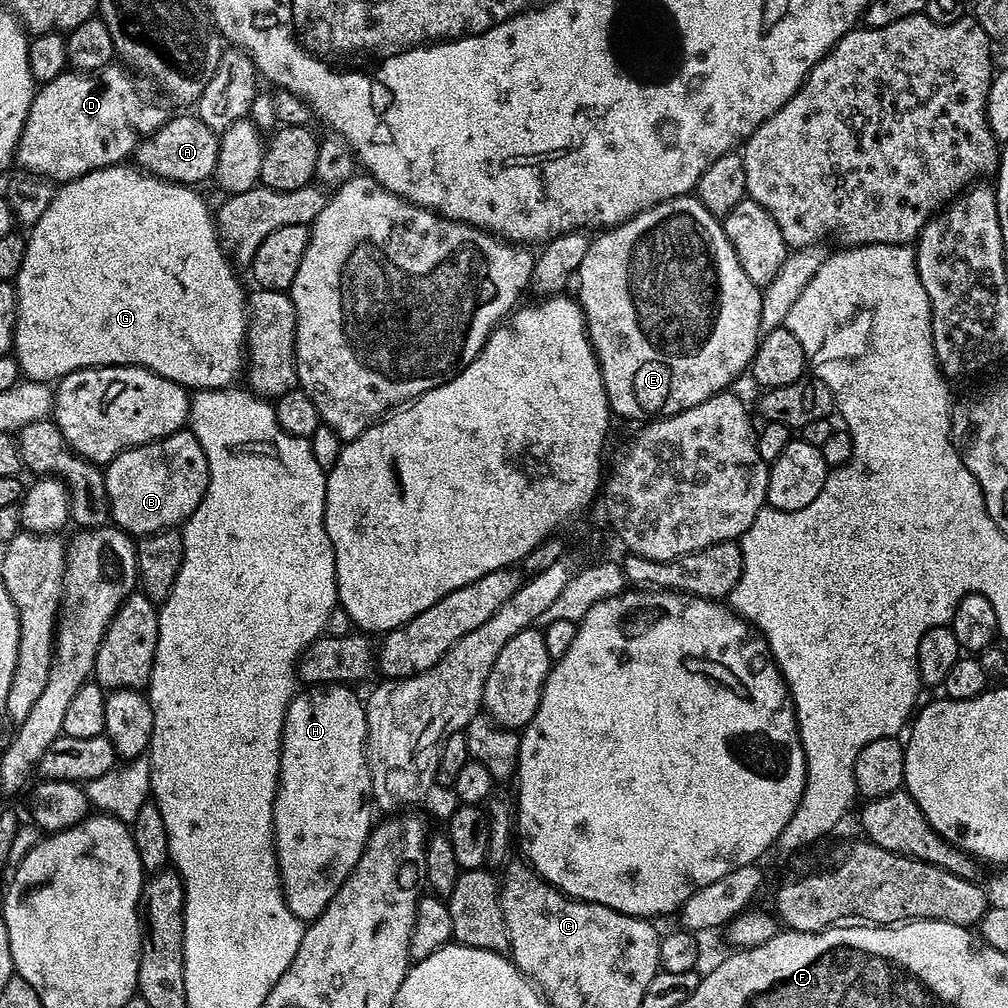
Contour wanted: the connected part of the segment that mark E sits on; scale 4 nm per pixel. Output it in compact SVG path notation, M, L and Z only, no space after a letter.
M689 194L679 196L673 200L667 200L661 204L655 204L653 208L648 208L644 212L640 212L634 218L630 218L624 224L618 224L615 228L610 228L599 233L600 236L589 243L586 250L586 258L582 258L582 266L578 270L578 280L580 276L580 296L578 295L578 303L584 312L584 321L588 326L588 337L592 342L592 349L596 351L596 357L600 362L602 370L602 380L606 386L606 394L608 395L608 405L612 407L613 413L617 417L625 416L628 420L640 420L639 422L647 421L649 418L659 418L661 416L673 416L682 410L690 410L694 406L698 406L702 402L706 402L711 396L717 396L718 393L725 391L729 387L731 380L736 380L740 375L749 371L752 359L757 348L762 343L762 329L760 319L762 318L762 292L754 282L750 282L750 278L746 278L746 270L742 270L742 266L738 262L738 254L734 254L734 246L730 246L730 238L726 238L724 233L724 225L714 214L710 214L710 210L706 210L706 206L702 206L702 202L697 200L695 195Z

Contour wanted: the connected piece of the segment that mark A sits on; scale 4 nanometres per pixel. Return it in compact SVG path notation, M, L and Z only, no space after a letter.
M199 115L176 116L173 120L172 117L165 119L163 126L157 132L150 134L140 142L134 153L134 160L150 176L157 176L163 180L173 180L176 184L200 186L203 180L211 181L216 175L219 145L219 135L210 126L206 126L206 122L202 122Z

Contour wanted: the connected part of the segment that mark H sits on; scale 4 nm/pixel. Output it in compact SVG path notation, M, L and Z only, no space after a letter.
M322 684L319 686L308 686L297 691L288 707L288 717L284 723L282 734L282 750L280 751L280 785L276 791L274 802L274 834L276 835L276 865L280 867L280 885L284 888L284 897L290 906L290 910L300 920L311 922L317 920L330 906L330 898L346 882L346 878L354 870L354 866L362 858L364 847L368 841L368 835L372 833L374 819L374 801L372 798L372 779L368 769L368 727L366 726L366 714L364 704L355 696L351 687L343 684Z

